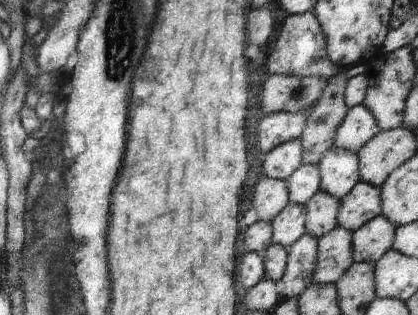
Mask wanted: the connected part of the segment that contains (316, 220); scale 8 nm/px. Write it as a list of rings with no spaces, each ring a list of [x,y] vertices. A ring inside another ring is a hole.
[[[320,189],[305,205],[307,234],[319,239],[338,226],[337,219],[341,201],[334,196]]]

